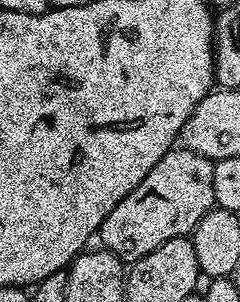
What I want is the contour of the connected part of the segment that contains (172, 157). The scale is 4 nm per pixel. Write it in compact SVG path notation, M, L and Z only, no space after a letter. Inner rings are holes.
M184 146L170 148L163 158L159 158L159 162L155 162L151 174L147 174L147 178L143 178L143 182L139 182L139 186L135 186L135 190L131 190L131 194L127 194L127 198L123 198L123 202L119 202L119 206L115 206L115 210L111 210L111 214L107 214L101 223L99 240L105 243L102 244L104 251L114 252L122 262L132 262L151 254L151 250L163 246L163 242L171 238L189 236L194 226L215 207L212 173L213 161L203 158L203 154L195 154Z

